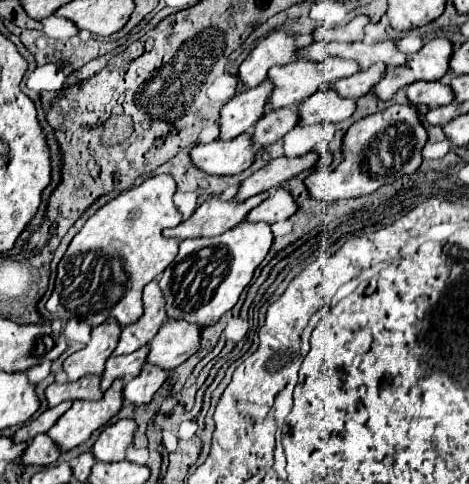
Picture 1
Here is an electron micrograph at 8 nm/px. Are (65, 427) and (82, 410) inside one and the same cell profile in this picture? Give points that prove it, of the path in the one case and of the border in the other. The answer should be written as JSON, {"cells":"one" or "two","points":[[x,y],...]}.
{"cells":"one","points":[[74,419]]}

